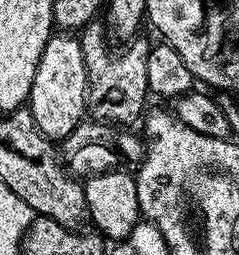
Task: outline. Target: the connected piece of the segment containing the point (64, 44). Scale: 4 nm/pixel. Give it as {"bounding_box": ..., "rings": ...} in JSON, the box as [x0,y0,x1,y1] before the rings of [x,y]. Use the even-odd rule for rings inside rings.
{"bounding_box":[26,34,88,142],"rings":[[[54,34],[46,42],[26,106],[32,112],[38,130],[53,142],[65,140],[85,119],[88,106],[86,62],[82,62],[82,46],[75,35]]]}

